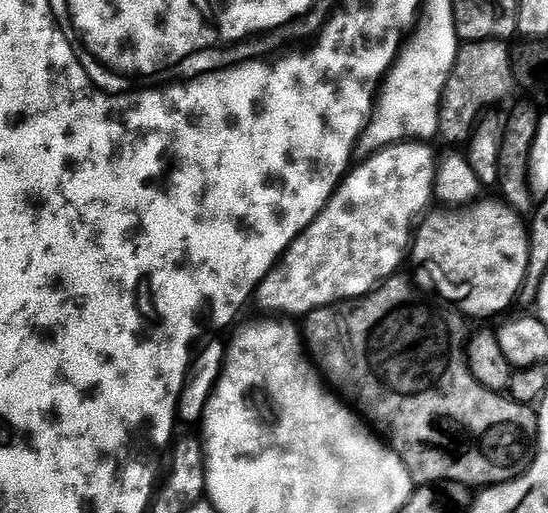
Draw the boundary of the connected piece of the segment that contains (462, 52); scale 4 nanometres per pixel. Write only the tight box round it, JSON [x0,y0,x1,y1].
[439,41,515,147]

